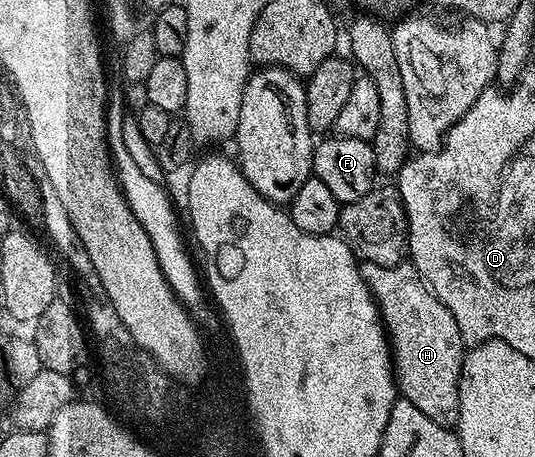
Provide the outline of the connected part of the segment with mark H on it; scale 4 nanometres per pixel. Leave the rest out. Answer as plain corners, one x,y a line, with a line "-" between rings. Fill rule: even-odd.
403,261
394,267
362,262
360,269
369,292
377,301
381,322
387,328
400,394
411,401
411,405
427,413
431,421
444,427
456,424
461,366
467,343
461,338
455,317
451,317
451,309
447,309
447,305
443,305
441,298
423,281
412,262

